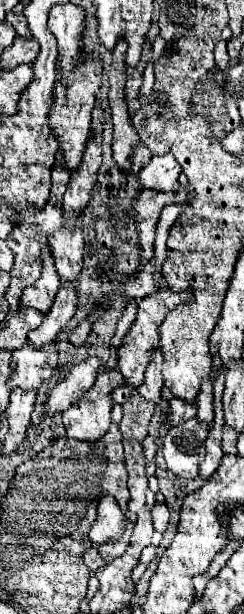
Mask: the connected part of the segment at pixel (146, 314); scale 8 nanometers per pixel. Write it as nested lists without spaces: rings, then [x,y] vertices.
[[[161,288],[159,292],[155,294],[149,294],[145,298],[139,300],[139,312],[137,312],[137,320],[133,322],[131,330],[127,332],[123,344],[119,346],[119,362],[117,362],[117,370],[123,374],[125,378],[125,384],[115,388],[111,392],[111,398],[113,402],[119,402],[119,404],[125,404],[127,398],[131,396],[131,392],[135,388],[139,388],[145,380],[145,370],[153,358],[153,352],[159,348],[159,326],[161,322],[165,320],[165,314],[169,310],[173,310],[175,306],[179,306],[179,302],[189,302],[191,300],[191,290],[183,290],[183,294],[179,292],[173,292],[173,290],[167,290],[167,288]]]

